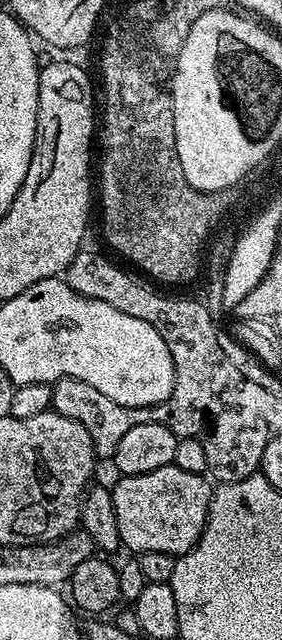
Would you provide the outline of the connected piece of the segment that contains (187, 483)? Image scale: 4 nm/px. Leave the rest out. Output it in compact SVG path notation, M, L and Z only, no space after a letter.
M170 464L155 468L155 472L126 474L118 479L111 489L121 545L126 551L137 550L138 555L167 552L180 556L201 539L209 520L209 501L214 492L205 474L183 472L183 468Z

